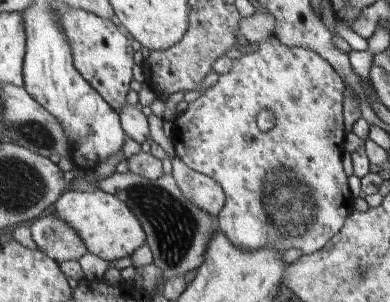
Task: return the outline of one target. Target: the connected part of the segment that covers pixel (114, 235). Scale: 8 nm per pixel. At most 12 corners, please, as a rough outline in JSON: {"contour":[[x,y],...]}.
{"contour":[[66,190],[54,204],[107,260],[147,243],[136,213],[98,190]]}

